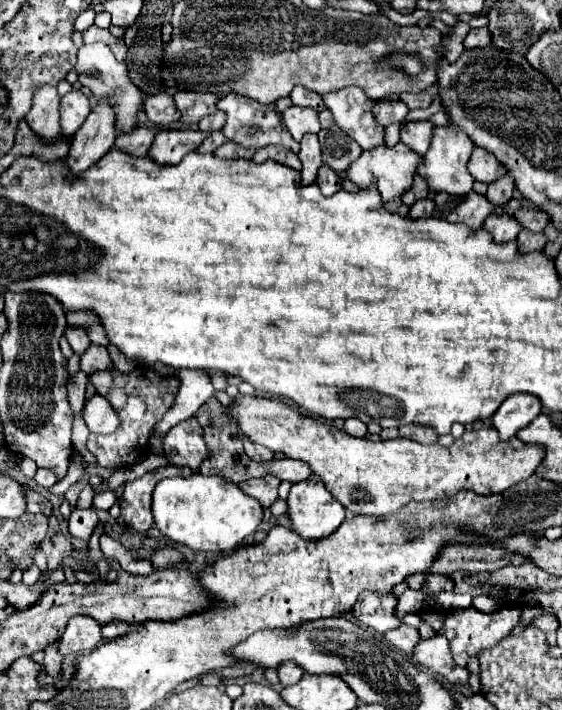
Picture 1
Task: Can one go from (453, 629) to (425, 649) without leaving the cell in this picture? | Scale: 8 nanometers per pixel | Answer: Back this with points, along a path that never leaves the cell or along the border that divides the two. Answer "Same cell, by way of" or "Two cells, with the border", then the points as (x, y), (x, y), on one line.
Two cells, with the border (439, 633), (443, 634), (448, 639), (449, 647), (454, 662), (458, 666), (461, 666), (462, 668), (467, 668)

